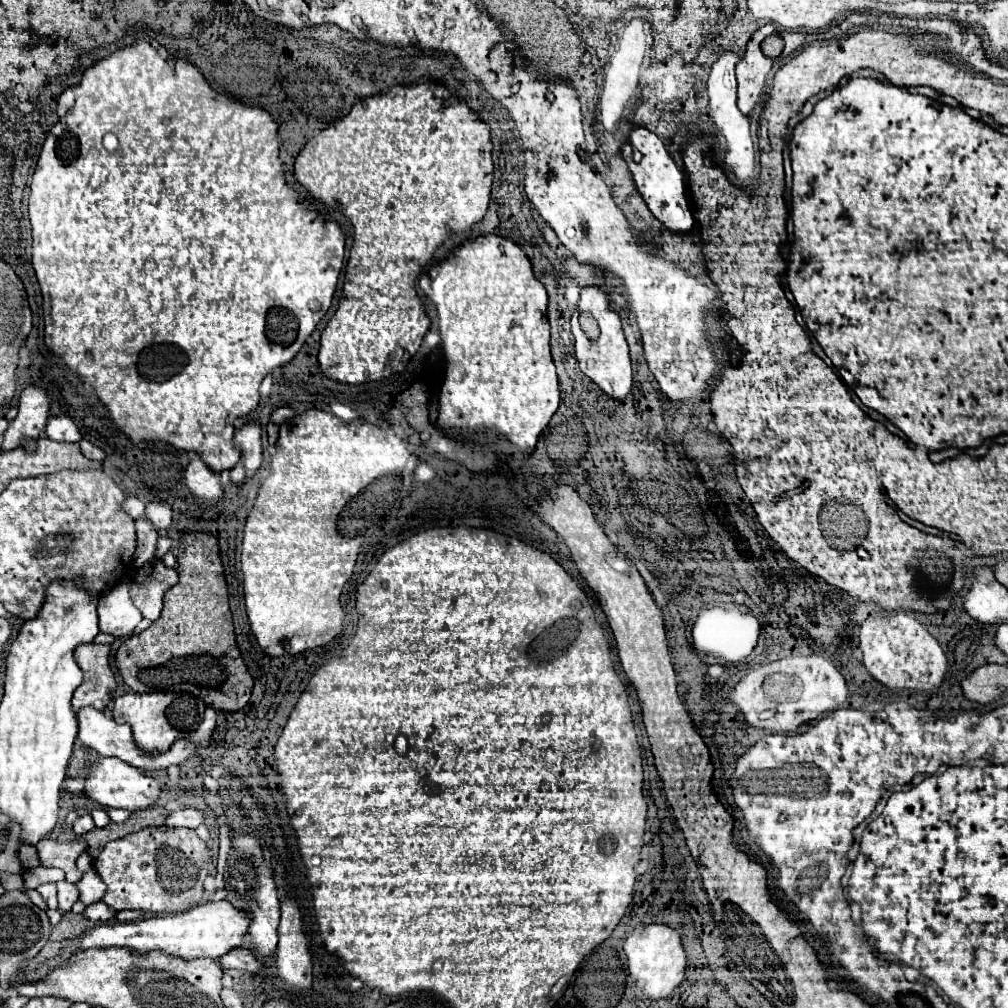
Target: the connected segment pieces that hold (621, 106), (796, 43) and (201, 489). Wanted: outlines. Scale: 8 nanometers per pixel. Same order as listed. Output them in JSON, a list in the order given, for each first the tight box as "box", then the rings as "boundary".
[{"box":[599,17,645,131],"boundary":[[[635,17],[629,21],[629,25],[625,27],[621,39],[619,39],[619,45],[615,49],[615,53],[611,55],[611,61],[609,61],[609,69],[607,69],[607,75],[605,75],[605,83],[603,83],[603,97],[599,99],[601,103],[601,121],[603,125],[613,131],[617,127],[617,121],[621,119],[631,95],[635,93],[637,89],[637,77],[639,77],[639,65],[641,65],[641,59],[643,59],[643,51],[645,51],[645,33],[643,33],[643,25],[645,25],[645,19],[641,17]]]},{"box":[787,31,805,55],"boundary":[[[787,31],[787,55],[791,55],[795,49],[799,49],[805,41],[805,33],[793,33]]]},{"box":[185,455,223,501],"boundary":[[[199,455],[191,457],[191,463],[185,471],[185,483],[191,489],[191,493],[195,493],[197,497],[213,499],[213,501],[223,497],[223,487],[219,483],[219,473],[209,471],[207,463],[203,463],[203,459]]]}]

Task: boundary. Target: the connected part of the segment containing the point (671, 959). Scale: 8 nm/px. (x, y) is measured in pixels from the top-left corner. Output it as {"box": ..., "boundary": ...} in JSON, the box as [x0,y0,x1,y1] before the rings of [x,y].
{"box":[625,923,687,999],"boundary":[[[653,923],[635,929],[627,939],[625,939],[625,955],[629,961],[629,973],[637,979],[641,991],[649,999],[663,999],[669,997],[671,991],[683,981],[687,959],[685,951],[681,945],[681,935],[677,929]]]}

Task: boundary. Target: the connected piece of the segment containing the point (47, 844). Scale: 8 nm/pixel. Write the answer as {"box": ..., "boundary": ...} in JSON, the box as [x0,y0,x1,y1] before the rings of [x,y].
{"box":[37,837,85,883],"boundary":[[[45,837],[41,839],[41,843],[37,843],[37,851],[41,865],[63,869],[67,873],[69,883],[77,883],[77,879],[81,879],[81,871],[77,871],[75,859],[85,851],[83,837],[75,837],[73,841],[65,841],[65,843]]]}

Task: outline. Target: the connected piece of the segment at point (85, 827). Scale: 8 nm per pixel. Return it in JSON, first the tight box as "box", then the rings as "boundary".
{"box":[73,813,95,835],"boundary":[[[89,813],[77,817],[75,823],[73,823],[73,831],[75,831],[75,835],[85,835],[85,833],[89,833],[91,829],[95,829],[95,823],[93,823],[93,819],[91,819]]]}

